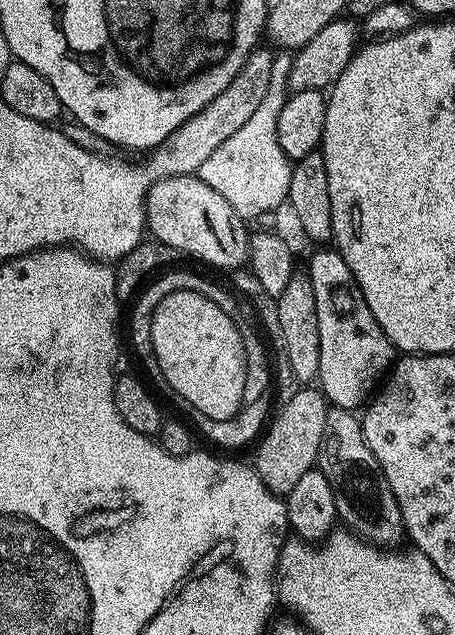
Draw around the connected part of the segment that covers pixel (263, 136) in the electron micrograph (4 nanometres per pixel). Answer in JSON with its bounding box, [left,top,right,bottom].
[202,51,294,221]

